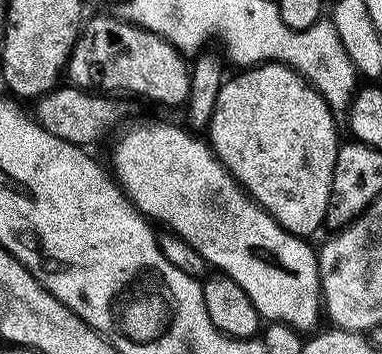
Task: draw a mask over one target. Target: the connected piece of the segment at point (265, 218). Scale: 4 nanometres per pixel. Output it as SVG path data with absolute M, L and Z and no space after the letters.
M136 124L126 129L112 152L111 171L116 183L141 216L157 225L160 223L171 235L183 238L191 248L198 250L198 254L202 254L202 258L206 258L208 265L217 273L234 278L234 282L250 294L250 302L254 302L265 321L288 324L301 334L311 333L320 316L322 320L317 249L311 248L307 239L290 234L265 208L258 206L228 173L228 168L212 151L209 141L199 140L196 136L199 135L176 124Z

